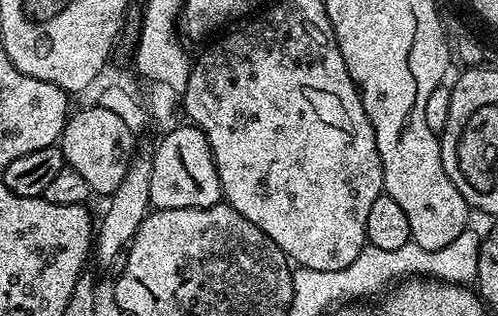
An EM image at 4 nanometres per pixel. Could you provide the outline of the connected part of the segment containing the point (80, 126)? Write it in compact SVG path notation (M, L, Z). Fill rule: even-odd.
M97 103L91 105L89 109L80 109L77 113L75 110L69 116L58 144L64 156L65 166L78 171L78 175L86 179L93 194L111 195L118 187L118 183L126 179L126 171L134 156L134 133L117 115L114 115L113 111L104 110Z

